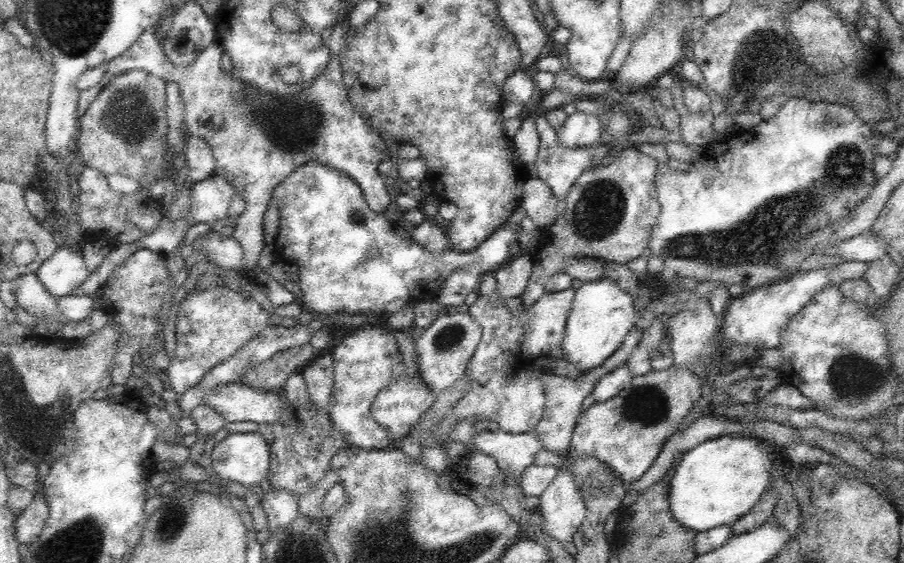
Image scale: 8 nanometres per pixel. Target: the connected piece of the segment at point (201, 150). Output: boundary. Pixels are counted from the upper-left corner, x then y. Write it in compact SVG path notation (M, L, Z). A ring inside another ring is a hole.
M186 134L184 140L184 153L190 172L187 180L195 183L212 176L214 172L214 155L207 142L199 136Z

